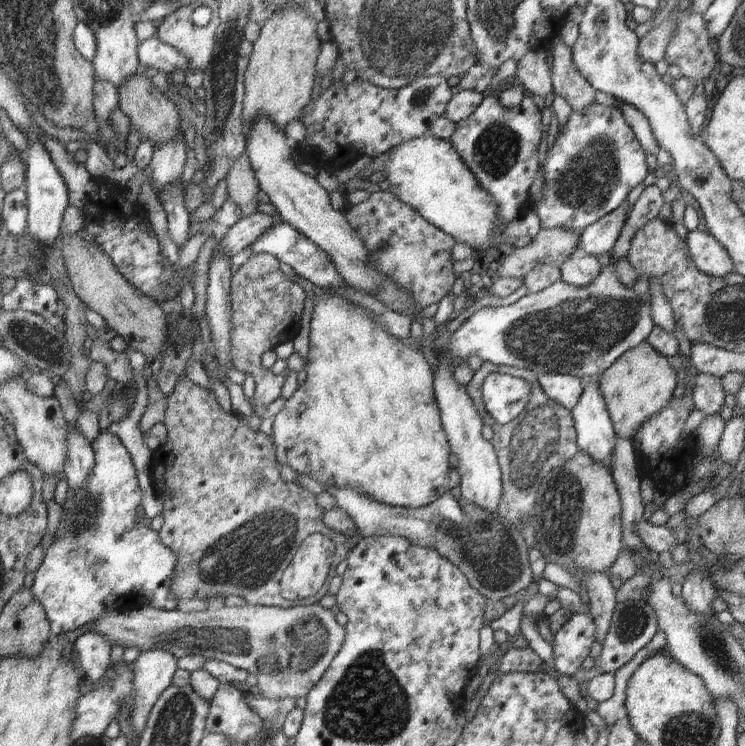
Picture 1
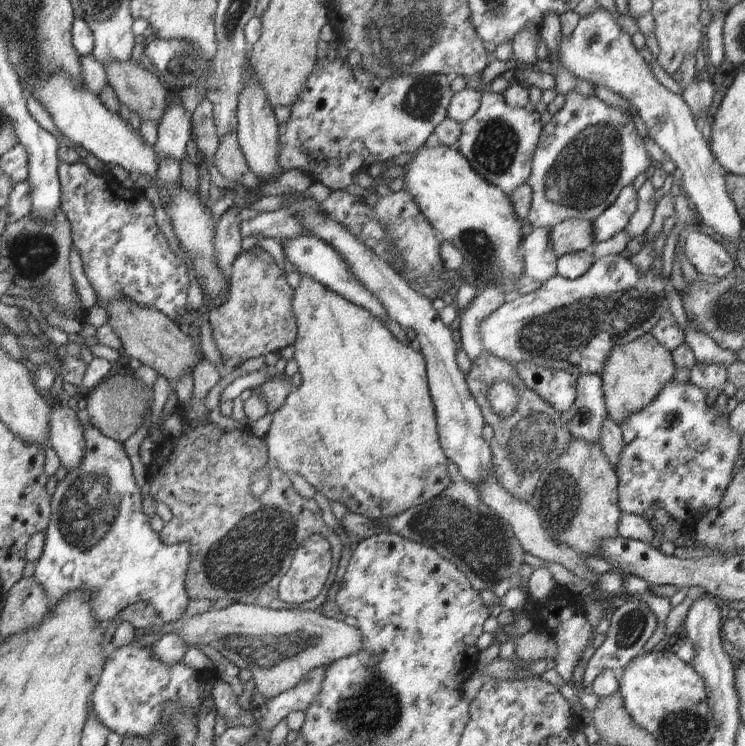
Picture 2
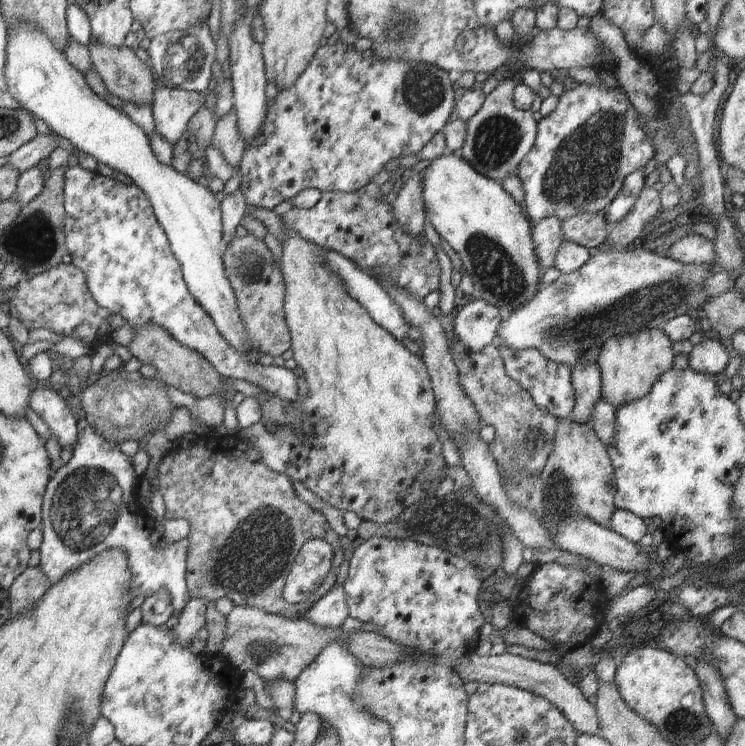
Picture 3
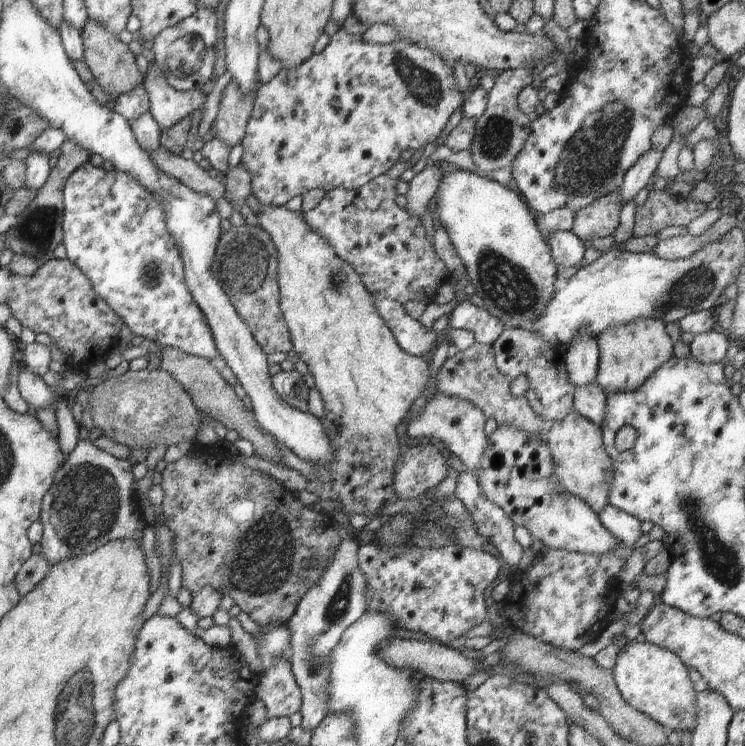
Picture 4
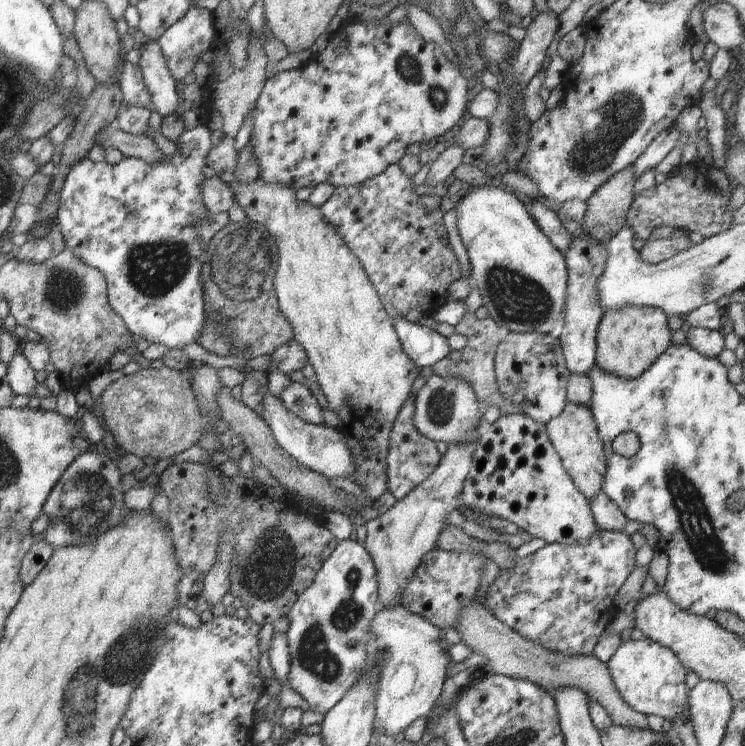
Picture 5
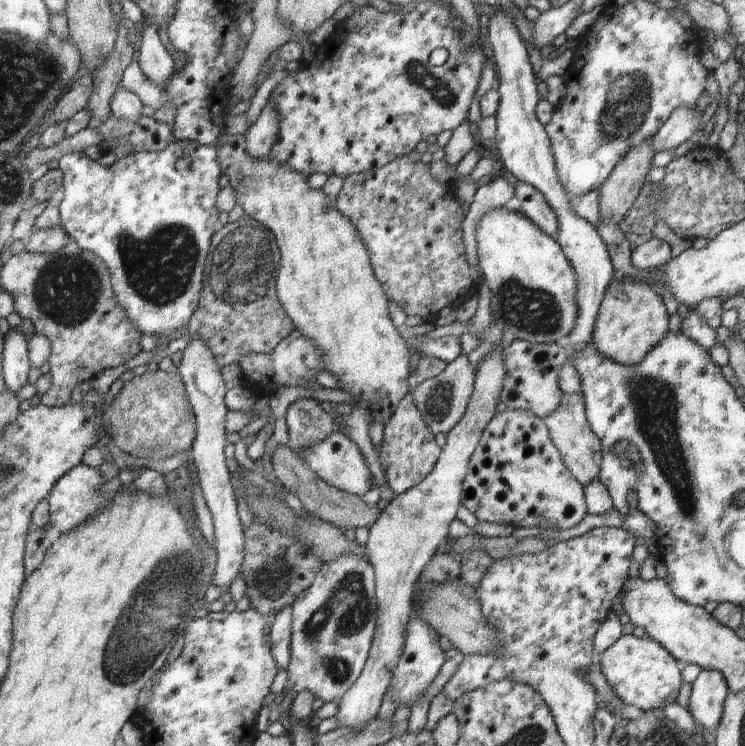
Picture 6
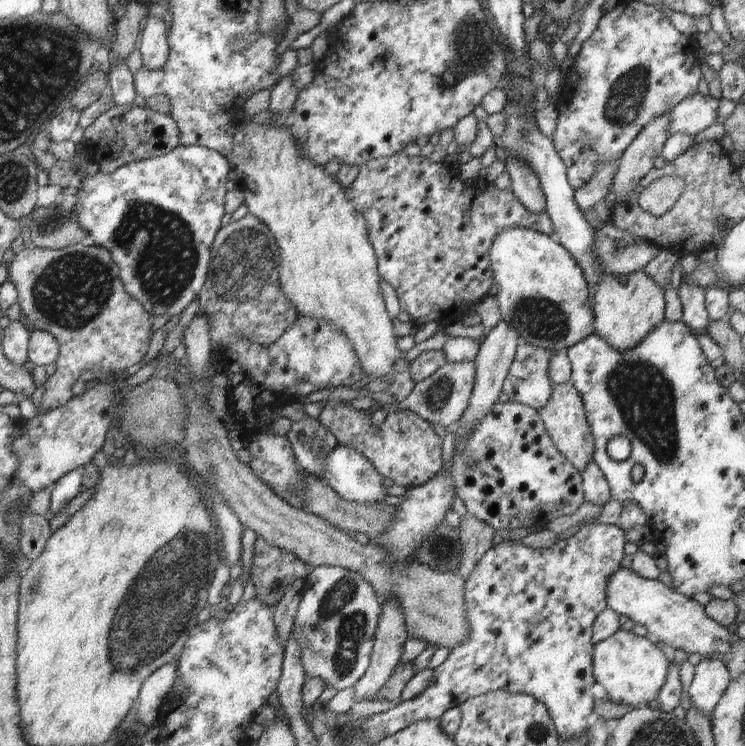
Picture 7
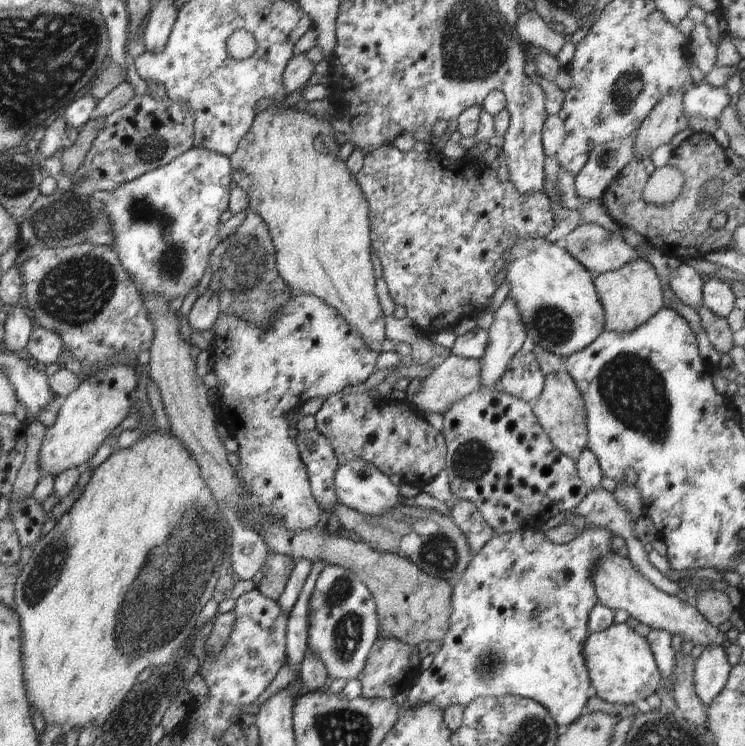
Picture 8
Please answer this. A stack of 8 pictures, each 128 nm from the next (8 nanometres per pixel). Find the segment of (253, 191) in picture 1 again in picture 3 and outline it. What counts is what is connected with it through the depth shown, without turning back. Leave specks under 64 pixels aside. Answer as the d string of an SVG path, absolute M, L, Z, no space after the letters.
M233 109L216 122L211 146L222 154L227 164L234 168L240 166L246 146L238 130L236 112Z

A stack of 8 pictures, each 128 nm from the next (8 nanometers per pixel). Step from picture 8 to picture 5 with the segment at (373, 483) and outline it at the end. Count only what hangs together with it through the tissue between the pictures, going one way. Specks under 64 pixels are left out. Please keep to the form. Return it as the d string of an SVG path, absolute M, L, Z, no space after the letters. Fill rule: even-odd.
M270 392L260 395L264 411L262 418L272 431L274 440L300 464L329 478L350 478L356 470L355 460L345 443L345 436L336 428L325 424L305 423L294 413L288 412L284 403ZM265 395L265 396L264 396ZM264 396L263 402L261 397Z

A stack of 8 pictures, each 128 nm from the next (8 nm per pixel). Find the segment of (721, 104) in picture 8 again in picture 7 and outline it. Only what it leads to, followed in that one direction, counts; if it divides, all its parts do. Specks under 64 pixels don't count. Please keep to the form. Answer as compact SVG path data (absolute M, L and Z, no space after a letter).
M692 94L684 98L677 106L672 108L670 118L670 136L676 133L698 135L711 125L717 123L716 113L719 100L712 96Z

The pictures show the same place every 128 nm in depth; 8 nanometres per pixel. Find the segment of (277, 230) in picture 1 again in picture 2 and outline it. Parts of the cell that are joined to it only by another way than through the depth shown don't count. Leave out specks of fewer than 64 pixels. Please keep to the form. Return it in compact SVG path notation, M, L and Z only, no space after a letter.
M313 236L286 238L286 240L282 240L282 250L288 258L286 263L297 270L300 275L304 274L304 276L314 278L314 280L320 282L324 288L328 288L328 290L332 290L332 292L364 308L364 310L368 310L372 316L376 316L376 318L382 322L389 317L386 310L384 310L384 305L380 304L380 300L378 300L374 294L370 294L358 280L355 280L346 262L339 257L338 252L336 252L332 246L326 244L324 240L320 240Z

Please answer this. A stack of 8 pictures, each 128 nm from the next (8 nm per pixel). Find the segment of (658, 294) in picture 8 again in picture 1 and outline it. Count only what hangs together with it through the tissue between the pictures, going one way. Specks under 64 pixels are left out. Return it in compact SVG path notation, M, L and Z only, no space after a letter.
M648 342L624 352L610 368L597 377L598 390L604 398L617 437L633 441L636 430L672 400L679 378L674 367Z

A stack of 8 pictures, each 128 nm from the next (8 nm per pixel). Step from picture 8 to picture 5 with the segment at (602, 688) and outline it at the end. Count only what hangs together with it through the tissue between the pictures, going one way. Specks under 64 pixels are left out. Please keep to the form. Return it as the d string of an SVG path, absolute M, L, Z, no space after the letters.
M648 637L643 640L628 639L616 649L606 666L620 696L632 710L646 716L662 716L670 721L675 716L687 716L682 711L690 692L686 687L687 670L669 648Z

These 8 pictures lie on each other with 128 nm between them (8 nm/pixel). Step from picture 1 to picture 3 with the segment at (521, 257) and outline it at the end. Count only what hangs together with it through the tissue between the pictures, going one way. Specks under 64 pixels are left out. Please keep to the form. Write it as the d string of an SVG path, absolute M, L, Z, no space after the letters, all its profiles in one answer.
M586 212L561 221L563 242L574 242L586 249L606 241L609 224L604 212Z

